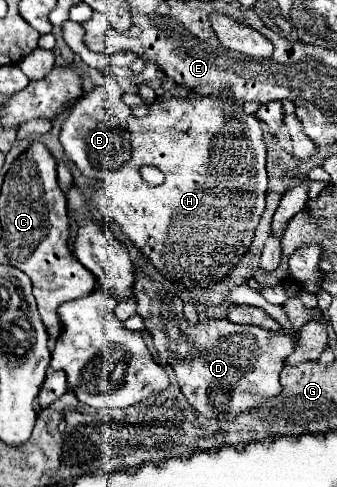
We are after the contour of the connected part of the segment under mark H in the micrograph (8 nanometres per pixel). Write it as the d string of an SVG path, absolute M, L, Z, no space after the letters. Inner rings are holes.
M194 93L188 95L186 99L160 99L154 101L150 105L150 113L146 117L130 117L128 119L128 133L130 133L130 145L132 145L132 157L120 167L120 171L112 171L106 175L106 179L98 181L94 195L92 195L92 205L98 209L98 213L102 215L104 225L118 225L118 229L134 243L134 247L144 255L144 259L148 263L152 263L164 277L174 279L178 283L182 283L186 289L206 289L216 285L218 281L222 281L224 277L228 277L228 273L240 263L242 255L248 251L248 247L242 245L250 245L252 243L252 233L258 227L260 215L264 211L264 199L266 199L266 183L268 183L268 175L266 175L266 145L264 145L264 131L262 131L262 123L256 121L256 115L246 115L242 111L242 105L220 105L216 101L212 101L210 97L196 97ZM142 165L154 165L158 167L166 181L158 187L150 187L142 177L140 177L140 167Z

